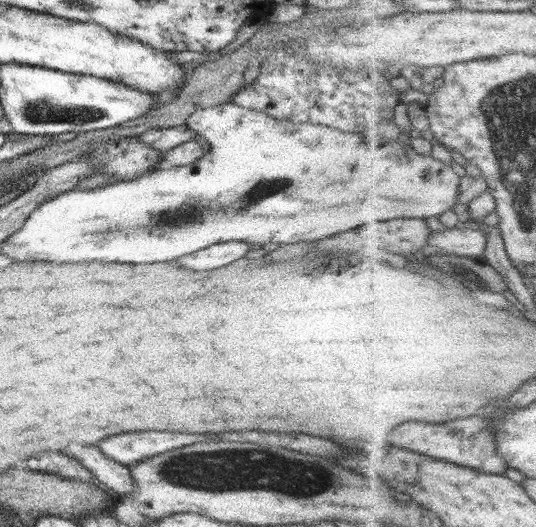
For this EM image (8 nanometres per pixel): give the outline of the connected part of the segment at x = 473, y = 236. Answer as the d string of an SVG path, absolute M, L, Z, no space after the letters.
M450 228L433 232L430 245L460 257L484 260L489 247L489 235L482 230Z

